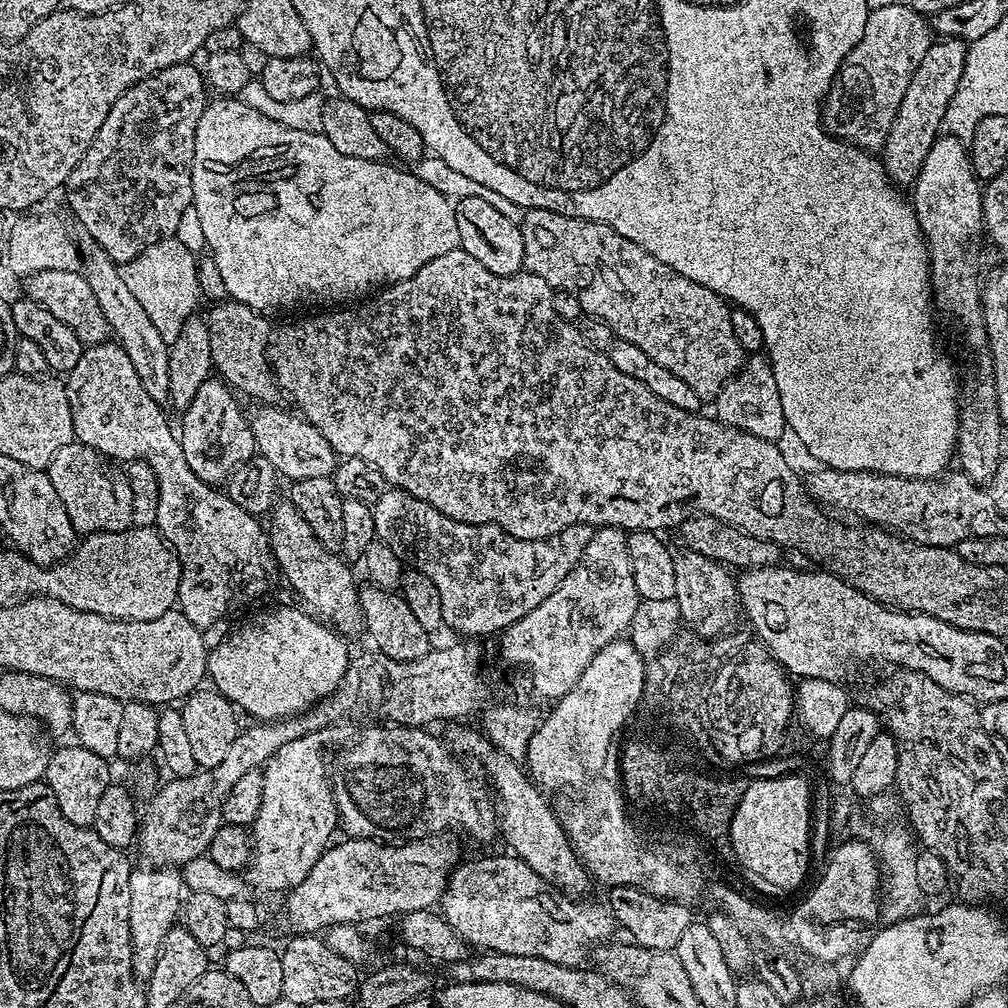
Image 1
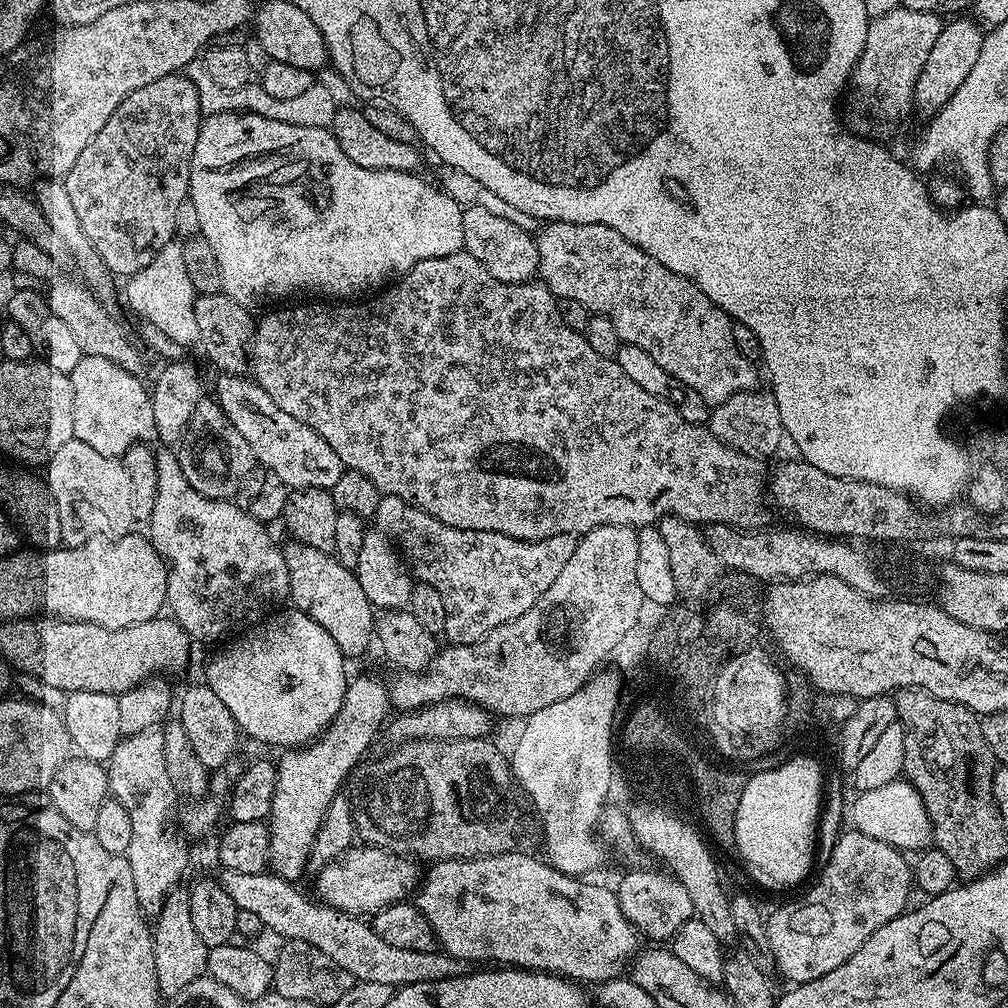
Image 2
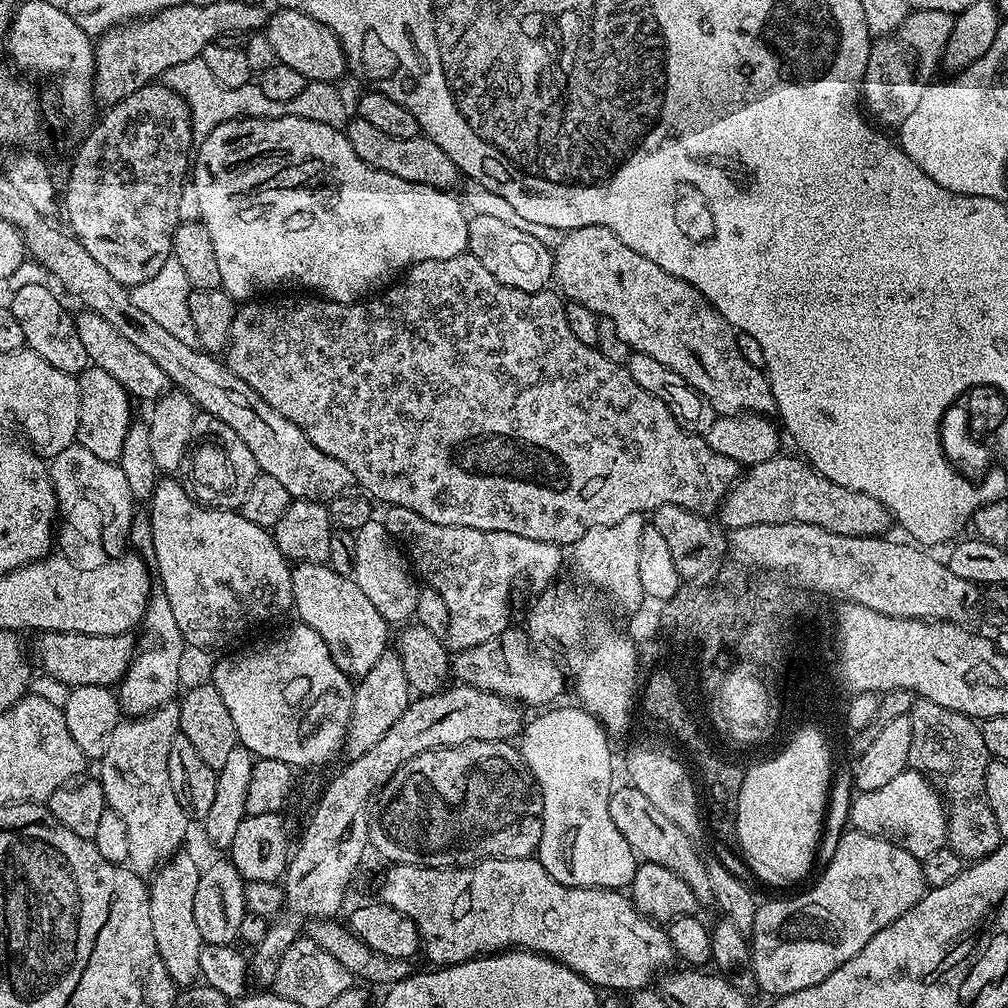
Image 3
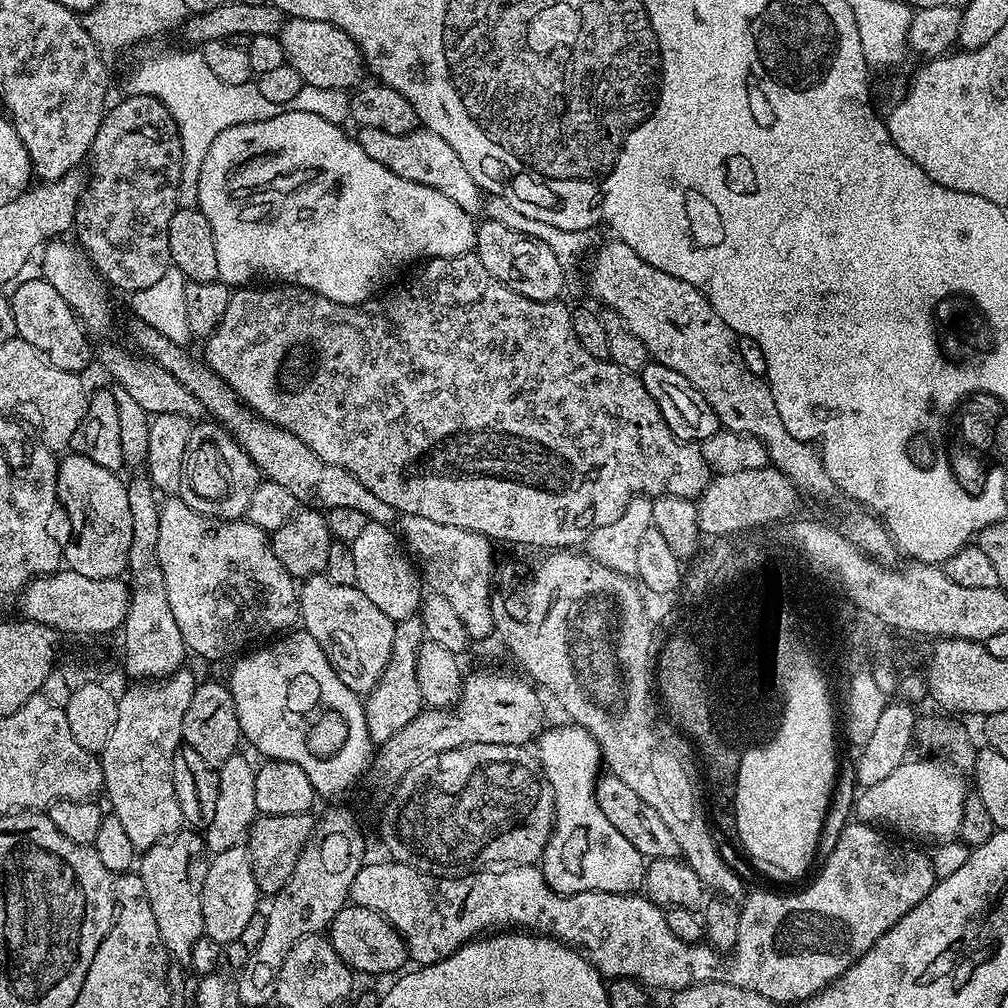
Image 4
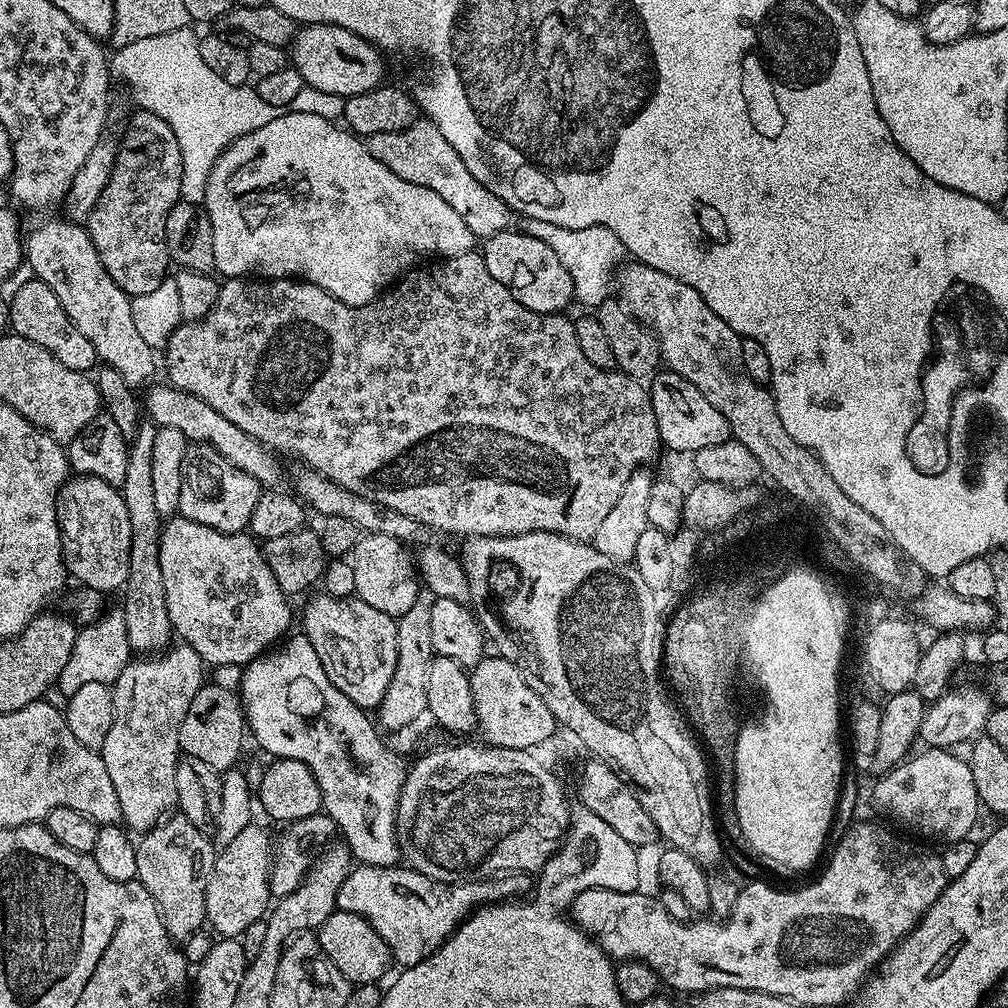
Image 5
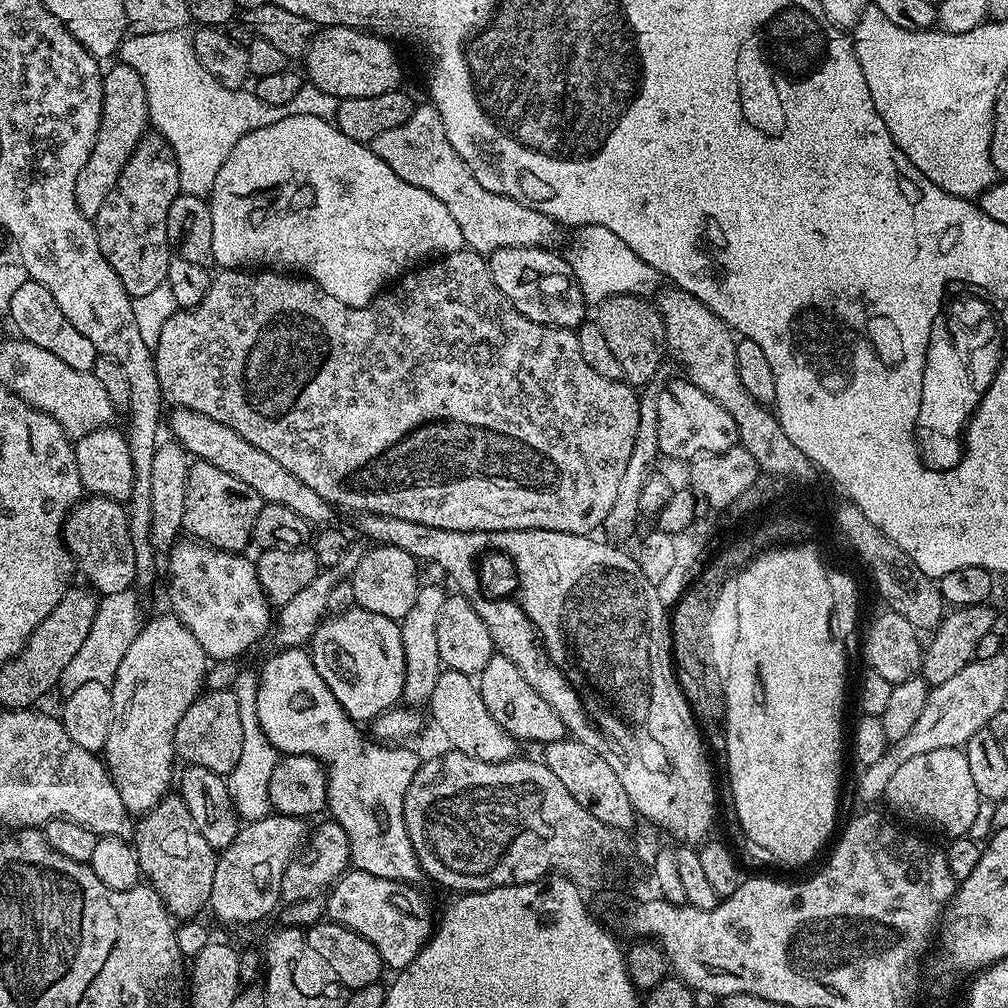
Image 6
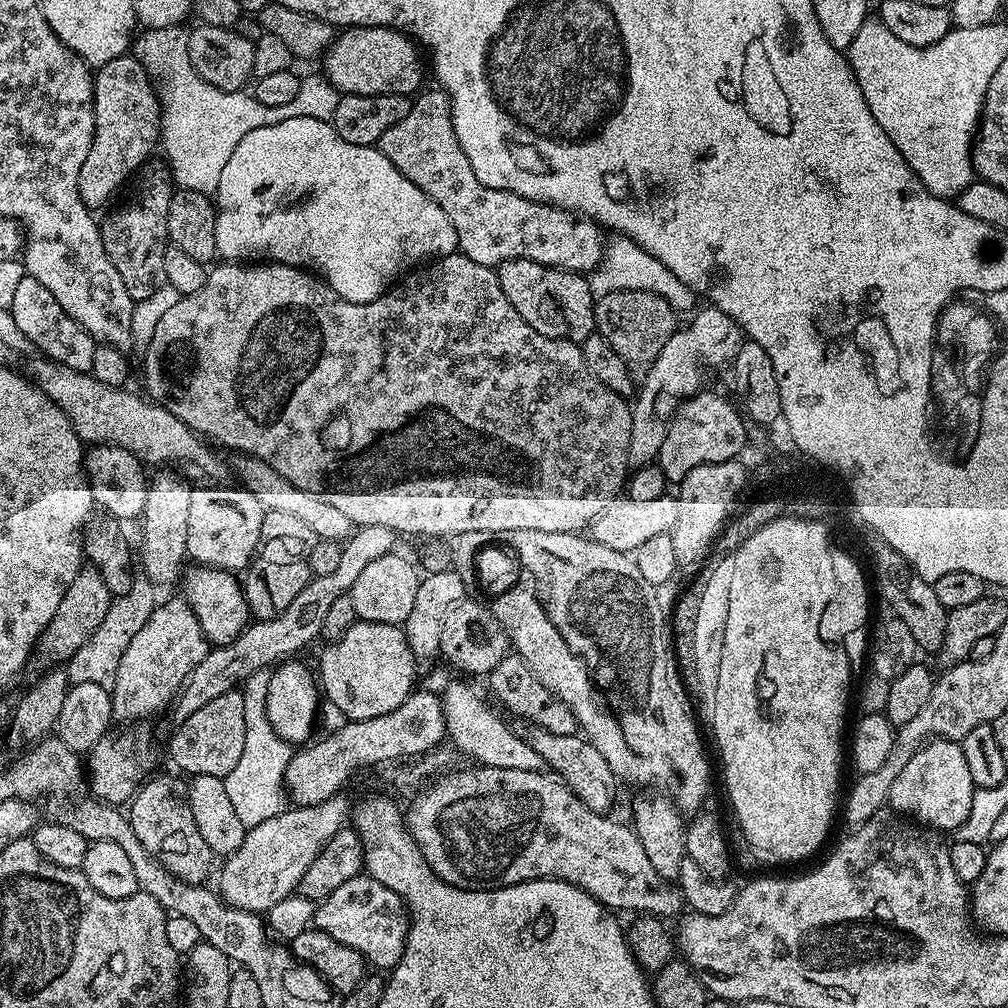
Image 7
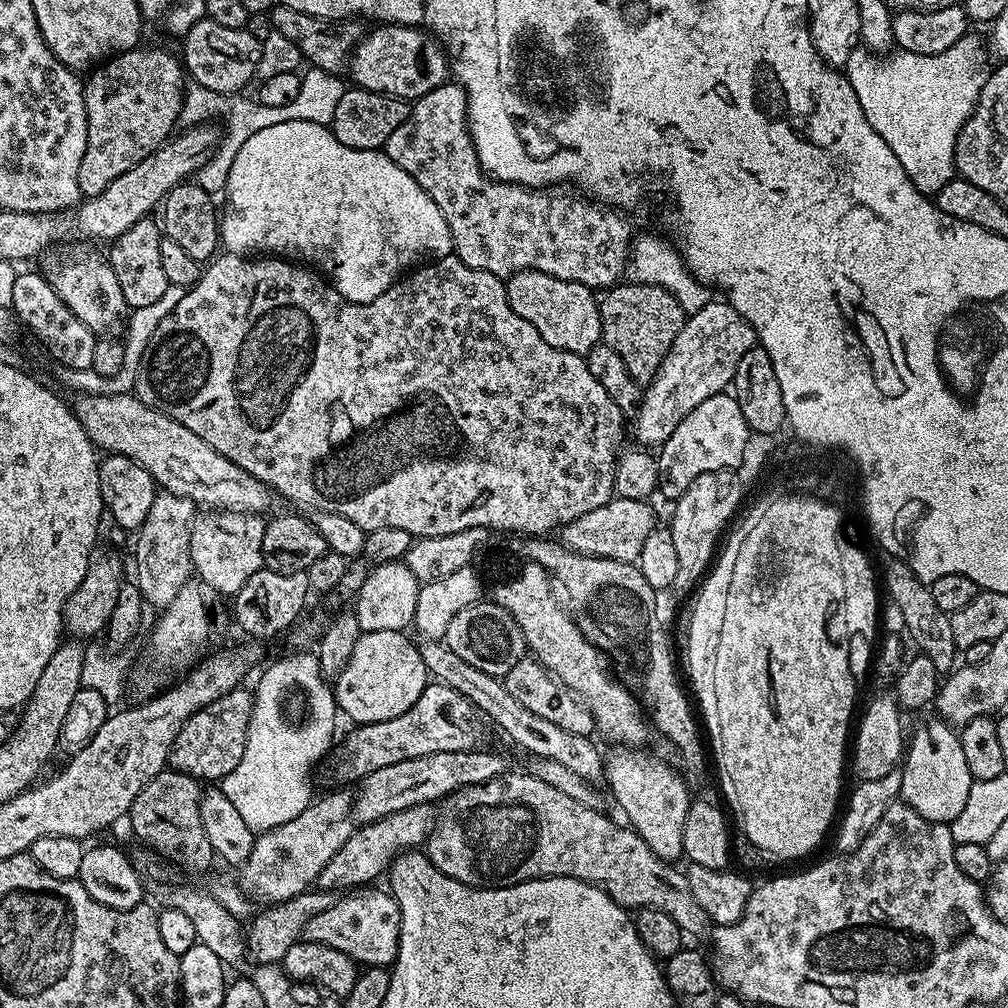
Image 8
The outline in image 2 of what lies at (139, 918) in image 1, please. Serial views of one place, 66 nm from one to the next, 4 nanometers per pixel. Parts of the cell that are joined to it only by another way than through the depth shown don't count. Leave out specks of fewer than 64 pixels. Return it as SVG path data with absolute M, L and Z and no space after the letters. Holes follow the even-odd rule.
M151 728L142 734L123 737L118 742L112 757L106 761L106 767L111 799L122 802L126 814L130 814L130 846L126 855L130 862L130 871L134 874L134 890L138 890L140 910L145 917L152 918L162 910L165 898L179 885L176 883L188 868L185 837L178 827L177 817L176 820L172 817L176 812L178 797L170 786L170 778L166 774L166 754L162 754L162 731Z

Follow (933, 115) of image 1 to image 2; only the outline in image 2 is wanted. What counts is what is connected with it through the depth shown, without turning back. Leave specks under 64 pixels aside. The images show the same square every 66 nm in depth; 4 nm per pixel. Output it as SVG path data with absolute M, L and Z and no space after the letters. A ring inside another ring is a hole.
M952 18L945 23L942 34L938 34L938 42L934 42L934 47L930 50L930 58L926 58L926 66L922 66L922 74L918 76L916 89L912 95L917 113L919 111L928 112L927 114L939 112L940 108L946 106L946 102L956 93L958 86L966 82L970 70L978 66L986 35L985 29L975 19L960 19L964 18Z

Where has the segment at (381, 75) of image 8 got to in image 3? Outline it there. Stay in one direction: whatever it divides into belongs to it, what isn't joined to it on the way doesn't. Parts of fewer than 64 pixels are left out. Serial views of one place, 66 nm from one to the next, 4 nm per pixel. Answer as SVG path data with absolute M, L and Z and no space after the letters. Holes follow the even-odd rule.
M280 8L276 12L273 11L268 17L266 34L270 38L270 46L274 46L277 61L290 66L290 70L298 70L298 74L302 74L306 82L310 80L336 82L348 68L348 59L344 57L344 51L334 30L330 30L330 26L322 26L322 22L298 10Z

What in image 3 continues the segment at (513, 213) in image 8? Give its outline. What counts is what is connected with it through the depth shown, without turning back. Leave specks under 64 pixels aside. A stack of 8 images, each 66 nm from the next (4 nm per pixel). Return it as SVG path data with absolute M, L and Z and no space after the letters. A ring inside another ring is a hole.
M352 118L346 125L346 135L350 146L354 146L354 154L358 154L362 162L378 170L386 170L398 178L406 178L406 182L418 182L431 188L455 189L458 173L454 162L450 162L442 146L438 146L423 134L414 138L390 138L390 134L377 130L371 122Z

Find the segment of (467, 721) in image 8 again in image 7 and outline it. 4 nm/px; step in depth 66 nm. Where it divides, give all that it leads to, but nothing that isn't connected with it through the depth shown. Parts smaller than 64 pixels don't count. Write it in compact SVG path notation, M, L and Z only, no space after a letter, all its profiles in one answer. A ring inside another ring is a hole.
M413 691L406 702L402 702L398 710L390 710L390 714L348 720L345 728L330 733L325 740L317 739L295 751L284 775L287 799L295 807L313 808L326 802L326 798L337 795L343 789L340 787L359 768L372 768L375 764L388 764L391 760L404 762L439 749L443 745L440 743L446 740L444 706L437 693L435 696L432 692L420 691Z

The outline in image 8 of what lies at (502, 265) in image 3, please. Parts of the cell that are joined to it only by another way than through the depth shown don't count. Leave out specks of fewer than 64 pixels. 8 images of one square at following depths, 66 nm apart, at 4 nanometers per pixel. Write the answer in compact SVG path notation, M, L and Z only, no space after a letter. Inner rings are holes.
M533 268L507 277L506 287L514 314L526 318L526 322L530 322L530 326L534 326L534 330L538 330L538 334L550 342L550 346L587 357L588 351L601 343L600 305L593 289L573 280L554 278Z

